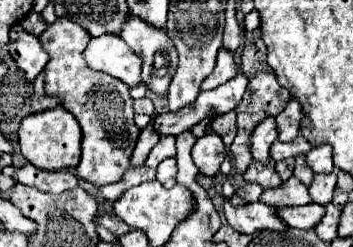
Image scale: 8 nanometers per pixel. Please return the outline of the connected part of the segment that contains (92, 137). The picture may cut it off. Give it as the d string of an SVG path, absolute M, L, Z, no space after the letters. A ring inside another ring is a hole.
M57 18L47 28L47 32L43 32L43 36L39 40L41 40L45 52L49 54L49 62L45 66L45 92L49 96L61 98L63 106L79 120L81 130L83 130L83 154L81 154L81 162L79 162L75 174L79 178L91 182L97 188L105 186L105 184L119 182L123 178L123 174L127 172L127 168L129 168L129 158L133 154L133 148L135 148L139 132L141 132L133 122L135 112L133 112L133 98L129 96L129 88L121 80L115 80L113 76L91 70L87 66L87 62L83 60L83 50L87 48L87 44L91 40L91 34L85 28L81 28L79 24L75 24L71 20Z

